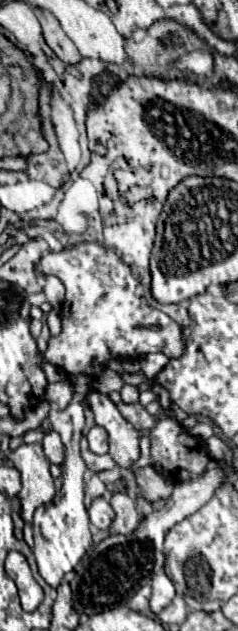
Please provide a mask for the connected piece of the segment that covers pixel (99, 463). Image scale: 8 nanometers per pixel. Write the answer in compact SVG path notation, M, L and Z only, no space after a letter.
M82 436L81 438L81 457L83 461L87 463L87 469L93 471L93 473L99 473L103 469L113 469L115 463L109 455L95 455L89 451L89 445L87 445L87 439Z

